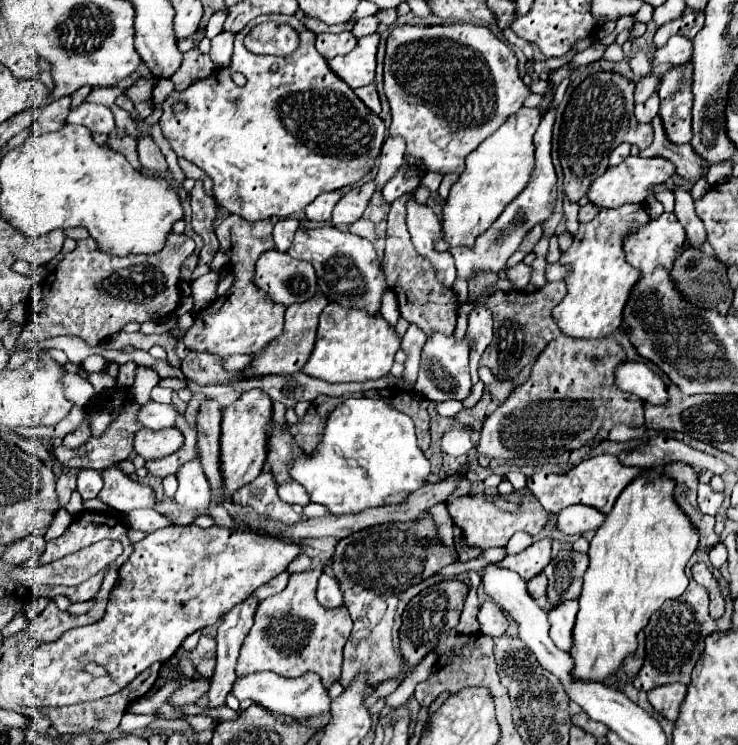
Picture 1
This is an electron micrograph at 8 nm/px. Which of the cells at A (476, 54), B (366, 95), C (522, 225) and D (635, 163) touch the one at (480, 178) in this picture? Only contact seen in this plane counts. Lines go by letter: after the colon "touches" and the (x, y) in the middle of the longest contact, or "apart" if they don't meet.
A: touches (487, 137)
B: apart
C: touches (514, 199)
D: apart

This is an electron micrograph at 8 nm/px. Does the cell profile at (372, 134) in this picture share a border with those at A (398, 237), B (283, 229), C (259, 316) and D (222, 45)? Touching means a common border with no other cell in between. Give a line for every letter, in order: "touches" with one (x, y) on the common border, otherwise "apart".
A: apart
B: touches (289, 216)
C: touches (245, 219)
D: touches (231, 55)

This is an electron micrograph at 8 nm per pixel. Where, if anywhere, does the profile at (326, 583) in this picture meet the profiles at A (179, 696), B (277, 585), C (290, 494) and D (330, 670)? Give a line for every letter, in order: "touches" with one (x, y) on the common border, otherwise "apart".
A: apart
B: apart
C: apart
D: touches (319, 601)

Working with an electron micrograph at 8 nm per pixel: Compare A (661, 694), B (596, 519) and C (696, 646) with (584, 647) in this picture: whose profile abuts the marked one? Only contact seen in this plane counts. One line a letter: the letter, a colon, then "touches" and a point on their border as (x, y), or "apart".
A: apart
B: touches (602, 523)
C: touches (663, 603)

